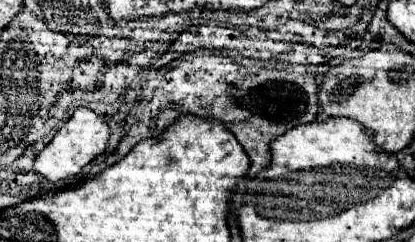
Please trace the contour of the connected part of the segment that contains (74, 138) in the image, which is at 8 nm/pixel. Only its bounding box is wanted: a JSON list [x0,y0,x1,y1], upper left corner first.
[34,108,110,182]

